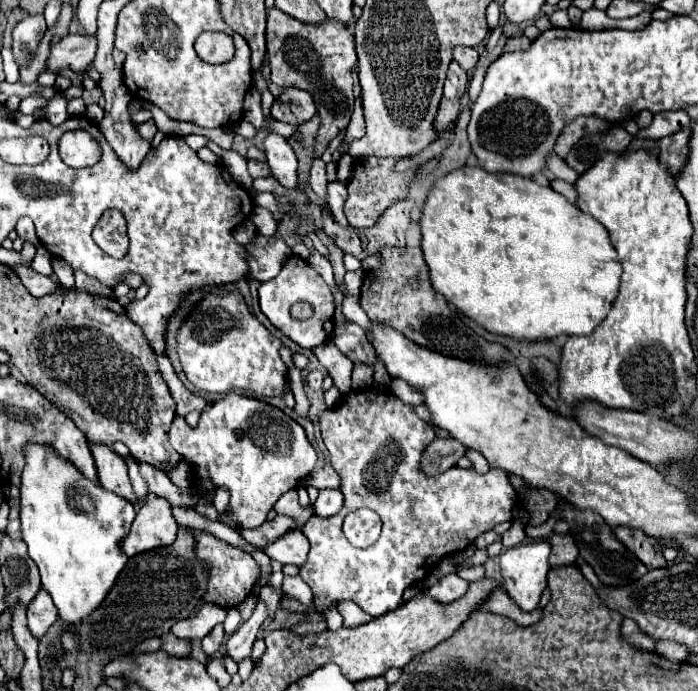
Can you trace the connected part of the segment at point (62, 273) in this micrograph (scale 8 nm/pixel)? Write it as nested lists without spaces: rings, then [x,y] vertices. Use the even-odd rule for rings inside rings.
[[[54,259],[52,267],[54,267],[54,273],[56,273],[58,281],[64,287],[74,287],[74,271],[72,271],[72,267],[68,263],[64,263],[62,259]]]

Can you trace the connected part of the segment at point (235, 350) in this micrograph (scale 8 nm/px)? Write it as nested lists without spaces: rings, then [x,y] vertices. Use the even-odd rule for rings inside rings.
[[[230,291],[224,295],[206,293],[206,297],[192,309],[188,319],[182,323],[176,335],[176,351],[182,363],[182,371],[186,379],[204,393],[228,393],[230,389],[246,389],[256,395],[276,397],[286,387],[286,365],[280,359],[280,349],[284,343],[274,337],[266,327],[248,311],[244,297],[238,291]]]

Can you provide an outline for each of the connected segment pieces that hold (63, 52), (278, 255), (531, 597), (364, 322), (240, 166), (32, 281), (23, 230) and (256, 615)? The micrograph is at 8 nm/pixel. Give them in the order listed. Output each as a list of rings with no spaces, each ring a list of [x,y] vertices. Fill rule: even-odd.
[[[68,35],[62,37],[48,55],[46,69],[52,73],[60,73],[60,69],[72,69],[72,71],[86,71],[96,53],[96,37],[84,37],[84,35]]]
[[[258,234],[248,245],[248,267],[250,275],[258,281],[274,279],[286,259],[292,255],[290,247],[278,237],[268,238]]]
[[[540,539],[532,543],[524,543],[518,547],[510,547],[500,555],[500,567],[502,567],[502,579],[504,579],[504,589],[508,595],[520,605],[522,611],[534,611],[542,591],[546,589],[546,575],[550,571],[548,557],[550,557],[550,541]]]
[[[345,284],[343,285],[341,292],[344,295],[342,313],[347,319],[361,326],[365,330],[367,337],[370,337],[372,324],[367,314],[360,306],[359,298],[351,296],[347,291]]]
[[[208,141],[207,147],[216,155],[221,156],[226,169],[232,178],[243,188],[251,186],[253,178],[247,169],[248,160],[233,150],[224,150],[212,141]],[[221,154],[221,155],[220,155]]]
[[[16,265],[14,271],[20,275],[24,287],[34,295],[34,297],[44,297],[44,295],[50,295],[50,293],[56,293],[62,285],[52,281],[50,277],[44,277],[44,275],[38,275],[34,269],[30,267],[22,267],[22,265]]]
[[[22,217],[22,219],[18,221],[18,225],[16,225],[16,233],[18,233],[18,237],[20,237],[22,241],[32,243],[34,247],[40,245],[40,241],[38,241],[38,237],[36,237],[36,233],[34,233],[34,225],[32,225],[32,221],[30,221],[28,217]]]
[[[258,601],[252,617],[228,639],[228,655],[236,661],[244,659],[250,655],[252,651],[252,643],[256,639],[256,631],[260,629],[260,625],[264,623],[264,619],[268,619],[268,605],[264,601]]]

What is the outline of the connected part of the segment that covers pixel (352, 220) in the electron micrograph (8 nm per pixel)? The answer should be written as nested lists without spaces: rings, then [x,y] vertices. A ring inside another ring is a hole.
[[[360,157],[356,159],[352,177],[346,183],[348,199],[344,203],[344,215],[352,227],[356,229],[372,227],[390,205],[394,205],[396,201],[402,201],[408,195],[408,187],[420,167],[412,167],[404,173],[396,173],[394,167],[398,161],[400,161],[398,157]]]

